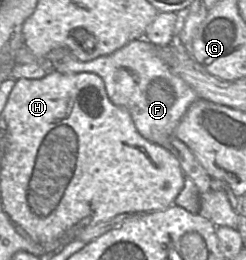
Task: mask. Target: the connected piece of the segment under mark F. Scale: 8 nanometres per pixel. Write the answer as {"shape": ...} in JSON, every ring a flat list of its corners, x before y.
{"shape":[[147,39,133,40,115,52,100,56,92,61,82,62,75,58,65,48,56,48,45,57,37,57,26,45,16,53,16,64,37,64,51,74,54,71,65,74,83,72,95,73,102,78,110,101,126,108,138,132,148,141,161,146,180,123,188,108,198,98,196,92,179,76,174,74,169,66,159,56,159,48]]}

